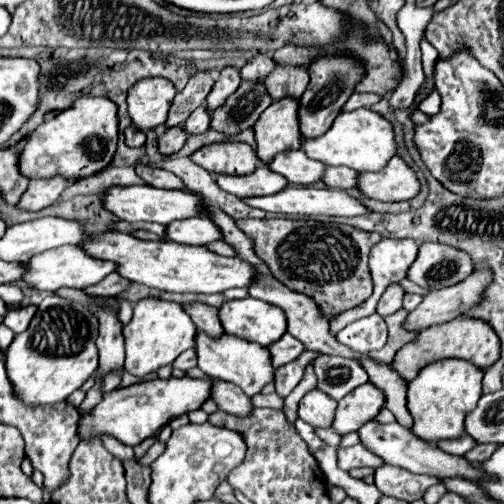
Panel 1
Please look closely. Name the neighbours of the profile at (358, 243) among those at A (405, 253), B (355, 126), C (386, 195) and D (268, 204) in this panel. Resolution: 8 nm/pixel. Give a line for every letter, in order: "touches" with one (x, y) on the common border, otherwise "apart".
A: touches (371, 280)
B: apart
C: apart
D: touches (305, 217)

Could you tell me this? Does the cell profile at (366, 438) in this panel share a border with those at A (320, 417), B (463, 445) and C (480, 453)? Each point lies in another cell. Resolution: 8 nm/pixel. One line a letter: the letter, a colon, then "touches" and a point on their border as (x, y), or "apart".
A: apart
B: touches (446, 451)
C: touches (469, 461)

